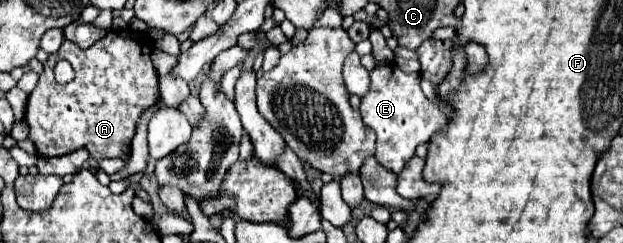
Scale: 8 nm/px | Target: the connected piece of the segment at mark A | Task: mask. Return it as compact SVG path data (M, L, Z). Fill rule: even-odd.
M108 30L104 38L100 38L86 50L78 48L72 40L64 40L60 50L56 54L50 54L38 78L36 88L28 96L28 108L24 120L30 128L28 138L34 142L38 154L44 158L52 158L52 156L64 156L78 148L84 148L96 160L126 158L130 154L130 142L136 130L138 116L146 106L154 102L158 94L158 74L154 70L150 54L152 54L150 38L134 30ZM60 58L68 60L76 72L74 80L68 84L60 84L54 78L54 66Z

